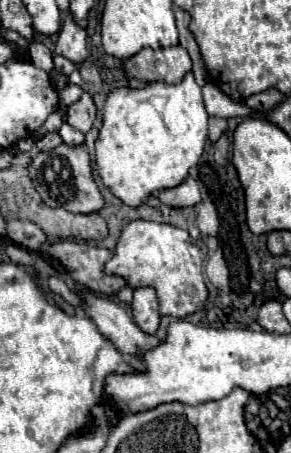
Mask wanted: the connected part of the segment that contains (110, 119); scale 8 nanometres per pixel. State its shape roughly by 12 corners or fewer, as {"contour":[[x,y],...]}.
{"contour":[[193,72],[113,90],[95,142],[113,196],[139,208],[203,154]]}

